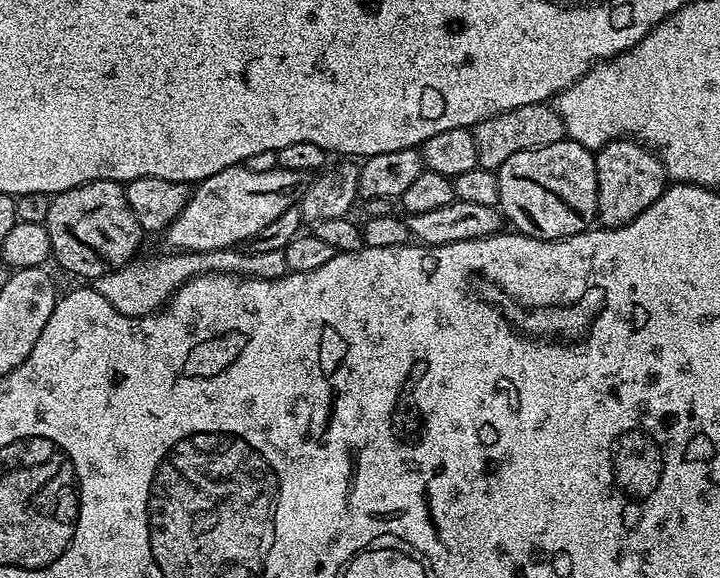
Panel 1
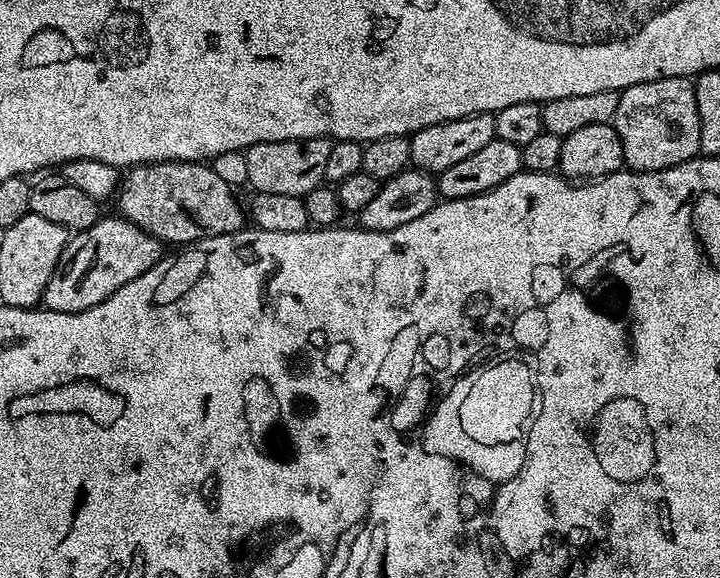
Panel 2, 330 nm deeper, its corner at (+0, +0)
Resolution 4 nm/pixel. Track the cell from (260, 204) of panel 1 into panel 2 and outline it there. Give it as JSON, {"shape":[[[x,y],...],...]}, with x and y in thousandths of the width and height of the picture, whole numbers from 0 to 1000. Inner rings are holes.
{"shape":[[[165,370],[149,374],[96,413],[94,424],[86,433],[86,446],[81,446],[81,460],[75,460],[75,474],[69,474],[69,488],[64,488],[60,531],[71,540],[113,540],[125,529],[136,529],[136,522],[153,516],[158,502],[175,495],[175,488],[186,488],[192,474],[203,474],[203,467],[208,467],[208,460],[214,460],[229,441],[229,424],[219,412],[186,391],[186,384],[174,381]]]}

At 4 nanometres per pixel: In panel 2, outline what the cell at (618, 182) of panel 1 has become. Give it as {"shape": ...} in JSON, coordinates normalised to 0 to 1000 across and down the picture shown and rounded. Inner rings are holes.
{"shape":[[[954,131],[914,135],[865,154],[849,216],[864,239],[867,282],[881,298],[925,294],[974,268],[967,149]]]}

